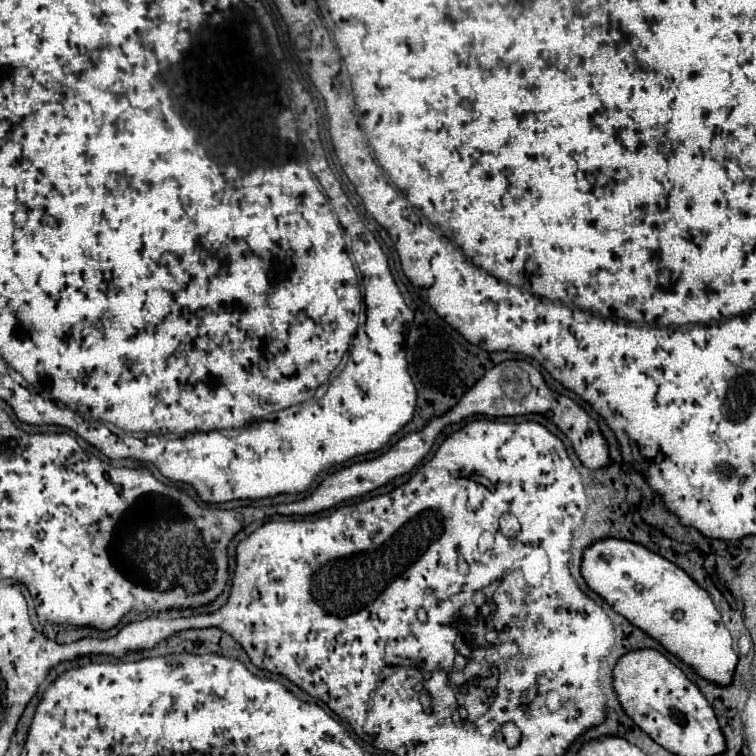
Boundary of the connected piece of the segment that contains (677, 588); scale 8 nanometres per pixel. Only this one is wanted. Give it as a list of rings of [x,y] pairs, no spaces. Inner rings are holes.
[[[607,537],[585,547],[581,559],[581,575],[591,591],[601,595],[617,613],[641,631],[659,641],[669,653],[693,667],[701,677],[729,685],[737,665],[731,633],[723,627],[721,615],[711,597],[683,569],[665,557],[645,549],[633,541]],[[681,609],[683,619],[675,619],[673,611]]]

